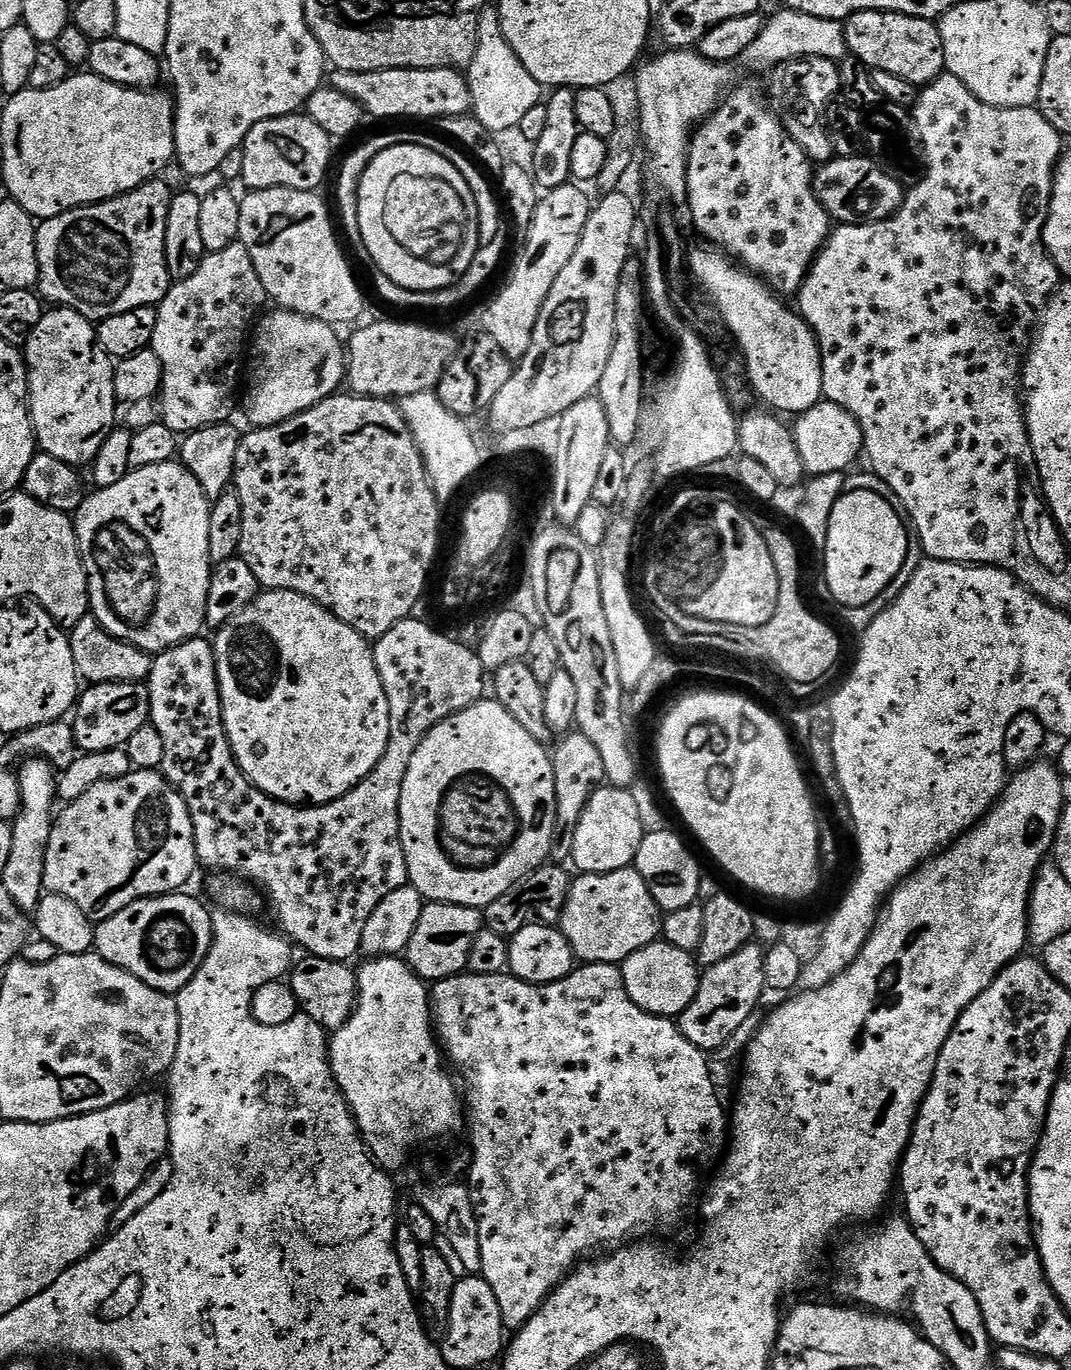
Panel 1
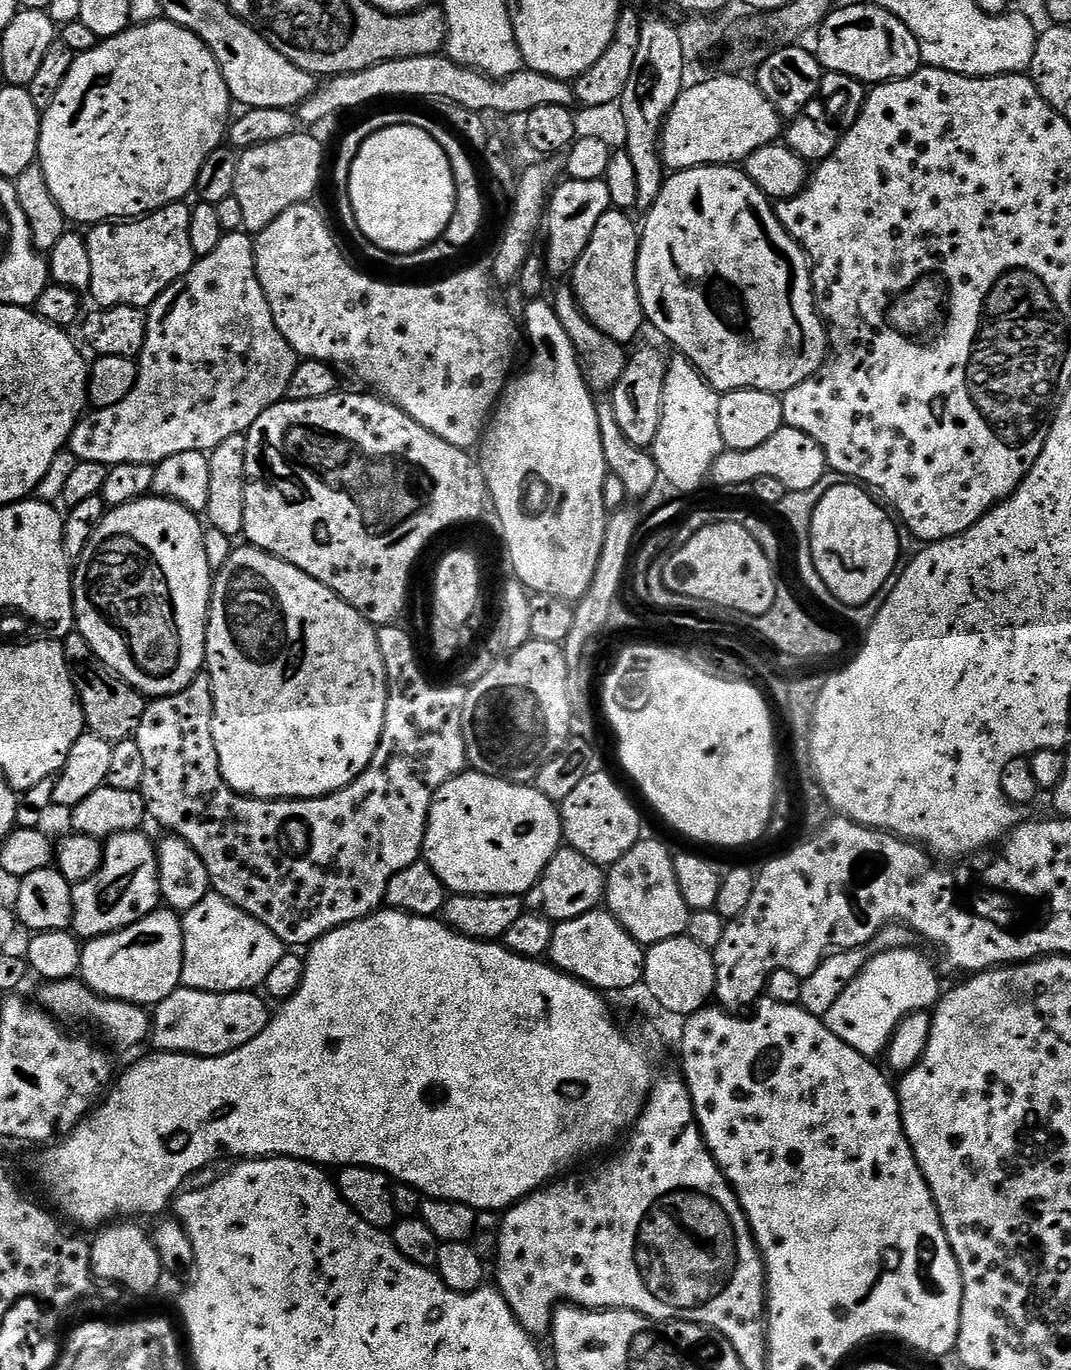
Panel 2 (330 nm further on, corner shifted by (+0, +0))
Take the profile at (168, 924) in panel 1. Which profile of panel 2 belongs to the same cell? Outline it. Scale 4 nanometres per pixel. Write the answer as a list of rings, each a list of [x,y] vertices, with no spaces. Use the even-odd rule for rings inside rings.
[[[161,906],[122,930],[87,941],[80,952],[78,976],[89,990],[107,1000],[155,1006],[170,998],[170,994],[181,987],[184,926],[181,917],[173,909]]]

